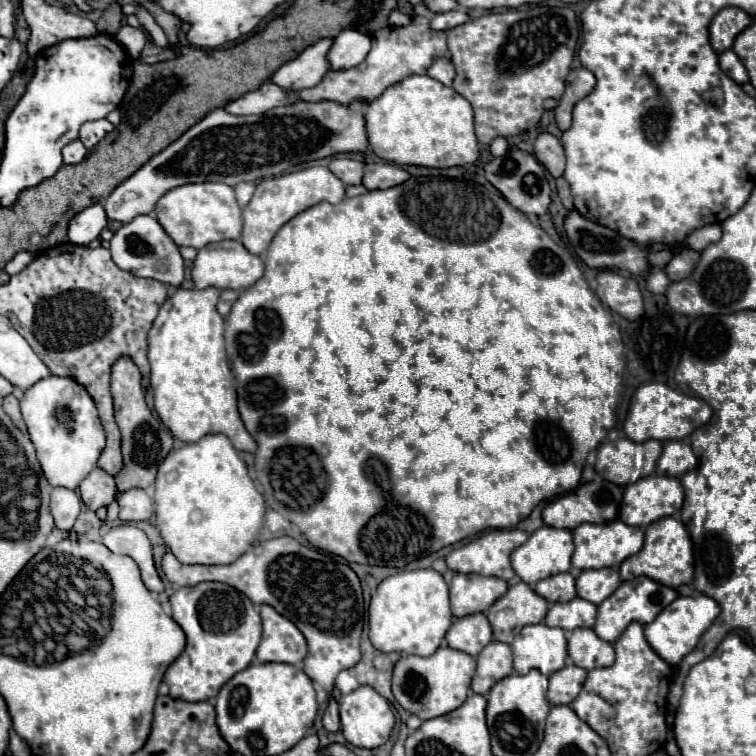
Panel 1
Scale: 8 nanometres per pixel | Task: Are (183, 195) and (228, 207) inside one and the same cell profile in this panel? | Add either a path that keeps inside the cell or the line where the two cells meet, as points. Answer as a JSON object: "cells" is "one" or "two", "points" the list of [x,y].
{"cells":"one","points":[[203,210]]}

